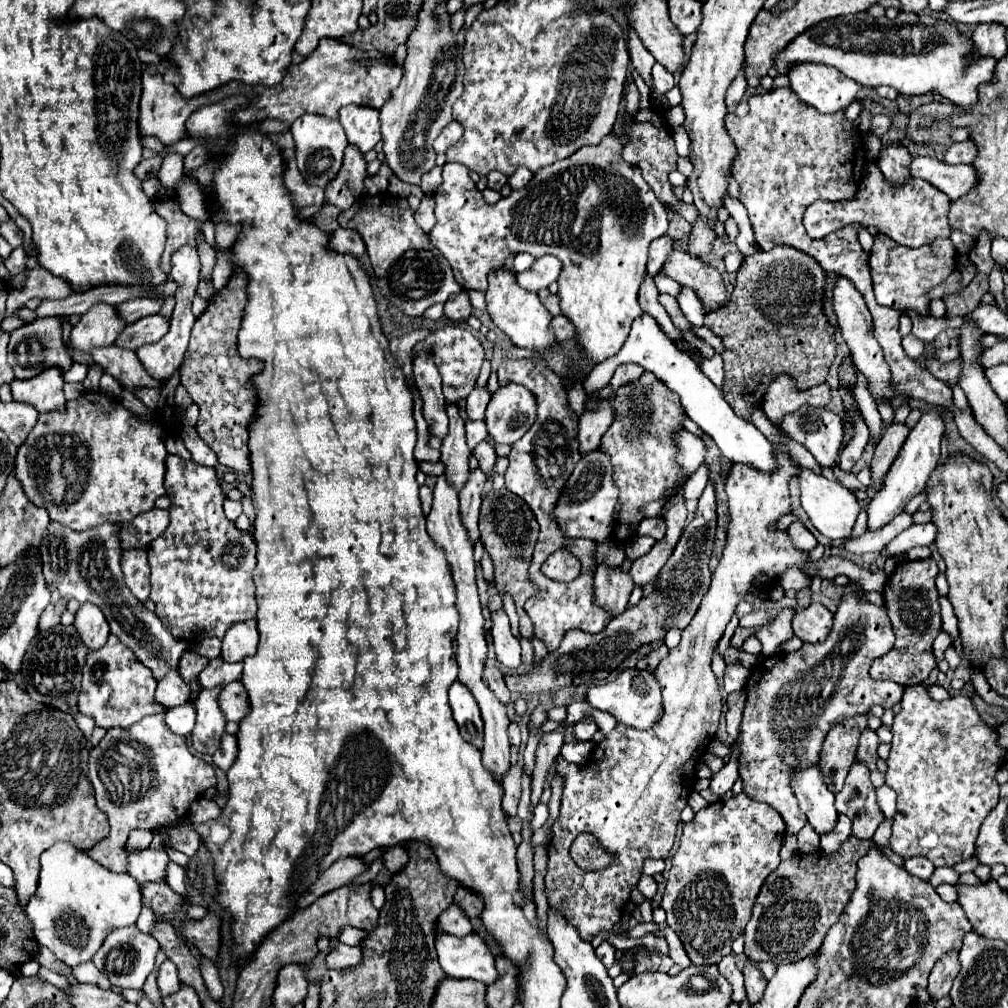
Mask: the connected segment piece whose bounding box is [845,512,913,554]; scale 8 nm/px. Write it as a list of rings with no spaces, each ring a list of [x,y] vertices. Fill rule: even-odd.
[[[903,512],[897,518],[893,518],[887,526],[883,526],[877,532],[865,532],[861,538],[853,538],[847,540],[845,550],[853,552],[853,554],[867,554],[867,552],[879,552],[883,546],[887,546],[899,532],[903,532],[905,528],[909,528],[913,524],[913,516]]]

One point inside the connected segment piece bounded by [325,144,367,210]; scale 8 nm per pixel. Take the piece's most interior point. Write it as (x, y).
(348, 184)

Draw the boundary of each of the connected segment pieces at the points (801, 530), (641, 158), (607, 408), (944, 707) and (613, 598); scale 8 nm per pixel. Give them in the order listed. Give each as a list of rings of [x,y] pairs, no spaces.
[[[793,522],[793,524],[789,524],[787,532],[791,534],[793,544],[795,544],[797,548],[805,550],[805,552],[809,552],[809,550],[813,550],[813,548],[817,546],[815,536],[813,536],[813,534],[811,534],[811,532],[801,524],[801,522]]]
[[[635,84],[629,86],[625,100],[627,100],[627,112],[625,112],[623,130],[625,130],[625,134],[627,134],[629,138],[627,138],[627,144],[625,144],[625,148],[623,148],[623,158],[625,158],[627,162],[631,162],[633,166],[641,168],[645,182],[653,188],[653,192],[657,194],[657,198],[659,198],[663,204],[667,204],[669,208],[673,208],[675,212],[679,212],[687,222],[693,224],[693,222],[697,220],[697,208],[695,208],[693,204],[689,206],[689,204],[677,200],[675,194],[673,194],[673,188],[671,188],[671,184],[669,184],[669,180],[667,180],[669,172],[673,172],[673,170],[677,168],[677,158],[679,158],[679,154],[677,154],[677,150],[675,150],[675,140],[673,140],[671,132],[667,130],[667,126],[657,128],[657,126],[649,124],[649,122],[637,122],[637,120],[633,118],[633,116],[637,114],[637,108],[639,108],[639,92],[637,92],[637,86],[635,86]]]
[[[601,402],[595,412],[585,412],[579,418],[579,450],[581,454],[587,454],[591,450],[599,448],[599,440],[603,432],[613,424],[615,412],[611,412],[611,404]]]
[[[921,684],[905,690],[901,712],[895,716],[891,732],[893,740],[887,758],[887,786],[897,792],[897,816],[893,820],[893,836],[889,842],[893,852],[901,858],[925,856],[935,866],[953,866],[971,858],[975,852],[979,824],[983,824],[987,812],[991,812],[999,802],[995,772],[1003,766],[1005,750],[997,746],[997,732],[981,720],[969,696],[955,694],[945,702],[937,702]]]
[[[603,562],[595,572],[595,602],[617,616],[627,608],[633,586],[629,572],[623,572],[621,566],[611,568]]]

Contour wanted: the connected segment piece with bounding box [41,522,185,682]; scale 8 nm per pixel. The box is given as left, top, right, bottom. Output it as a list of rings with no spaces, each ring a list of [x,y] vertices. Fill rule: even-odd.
[[[51,522],[41,546],[43,574],[47,586],[55,588],[61,598],[75,598],[79,604],[97,604],[111,626],[111,634],[115,634],[127,648],[131,648],[137,660],[141,660],[143,666],[147,666],[153,678],[159,682],[169,672],[169,666],[173,670],[179,670],[185,642],[175,640],[167,632],[167,628],[163,628],[161,620],[153,612],[145,610],[145,606],[129,592],[119,566],[119,550],[121,548],[117,540],[117,524],[101,524],[85,532],[75,532],[67,526],[61,526],[59,522]]]

